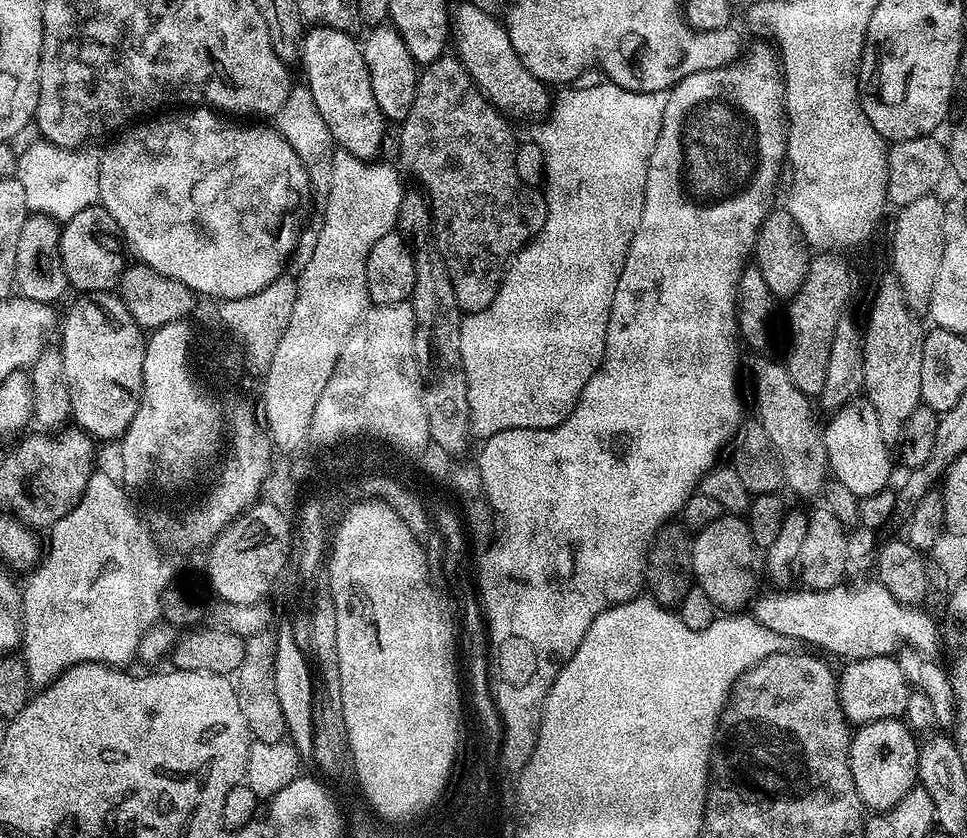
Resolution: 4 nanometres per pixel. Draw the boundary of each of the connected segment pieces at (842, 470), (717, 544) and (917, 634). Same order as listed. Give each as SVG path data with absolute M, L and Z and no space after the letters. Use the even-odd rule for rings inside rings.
M855 398L831 413L832 421L823 425L824 445L828 455L828 467L835 480L859 498L869 496L889 487L892 476L892 460L888 457L889 445L882 442L878 430L878 414L867 398Z
M721 514L710 526L691 537L691 579L695 587L706 590L706 598L724 614L736 614L753 603L756 592L758 549L747 519L740 514Z
M872 582L861 588L844 587L827 588L821 592L784 592L781 596L774 592L769 596L761 595L755 601L754 615L758 622L762 622L762 626L778 634L786 634L803 645L813 644L821 648L816 649L821 653L848 656L844 658L849 661L871 656L892 656L902 642L920 646L923 640L931 638L933 617L919 607L900 604L894 594L886 590L886 586Z

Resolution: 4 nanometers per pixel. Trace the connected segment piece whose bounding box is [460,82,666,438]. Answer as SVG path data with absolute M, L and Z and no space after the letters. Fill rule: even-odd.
M603 82L604 84L588 84L585 88L576 88L580 86L568 86L563 90L555 93L554 99L550 104L550 111L547 113L548 121L534 133L536 144L542 150L544 155L544 174L542 177L542 191L544 201L546 202L546 222L542 226L542 230L533 240L528 241L515 256L512 257L507 268L504 269L504 278L500 281L500 289L494 298L494 302L490 302L490 306L486 306L486 310L481 312L469 312L461 319L460 322L460 353L462 354L462 366L466 374L466 383L468 384L468 402L469 402L469 425L470 432L473 437L487 438L498 434L502 430L514 430L522 428L525 430L535 430L538 428L553 428L558 426L570 413L574 410L574 406L578 402L578 398L582 394L582 390L586 386L586 382L590 382L590 378L600 369L600 363L604 361L604 351L606 350L606 330L610 322L610 310L614 306L614 290L618 290L618 278L622 278L622 266L626 266L626 254L630 250L630 242L634 238L634 234L638 230L638 222L642 222L642 210L644 209L644 195L646 194L646 170L650 162L650 154L654 150L654 142L658 142L658 130L662 124L662 110L666 110L666 95L663 92L631 92L622 86L611 82Z

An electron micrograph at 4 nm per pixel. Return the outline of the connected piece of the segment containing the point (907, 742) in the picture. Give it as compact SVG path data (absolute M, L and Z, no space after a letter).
M900 718L862 724L852 732L850 770L854 778L854 786L858 790L860 801L863 802L865 809L871 810L873 813L888 812L894 806L898 806L898 802L902 802L902 798L906 798L906 794L910 794L912 788L917 787L916 767L920 749L918 740L915 740L912 735L914 735L913 729Z

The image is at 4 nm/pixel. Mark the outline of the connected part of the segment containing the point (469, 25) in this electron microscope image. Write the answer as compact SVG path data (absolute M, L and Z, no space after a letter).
M464 2L457 14L455 11L454 30L460 34L459 60L466 66L466 70L472 75L472 80L479 86L481 92L501 112L505 114L517 112L520 116L528 116L531 112L545 111L550 102L549 89L538 77L532 76L530 70L526 70L526 66L522 66L506 30L496 17L470 2Z

